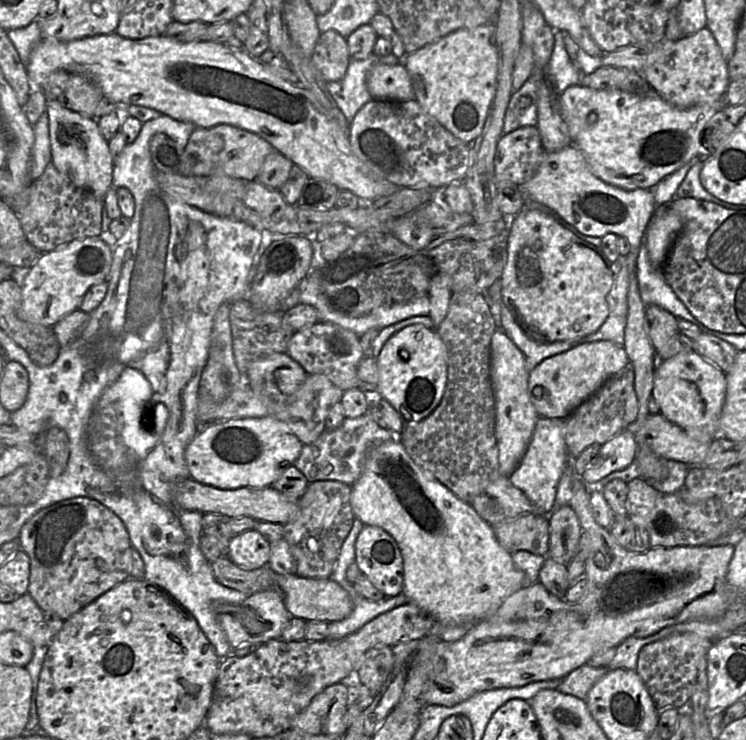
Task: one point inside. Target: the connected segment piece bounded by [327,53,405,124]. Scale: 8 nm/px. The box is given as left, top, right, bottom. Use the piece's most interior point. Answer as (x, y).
(350, 94)

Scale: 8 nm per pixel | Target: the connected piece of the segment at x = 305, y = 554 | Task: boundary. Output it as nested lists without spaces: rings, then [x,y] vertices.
[[[338,481],[310,483],[299,499],[298,515],[283,525],[284,539],[297,562],[296,575],[303,578],[331,578],[345,538],[355,519],[351,507],[351,486]]]

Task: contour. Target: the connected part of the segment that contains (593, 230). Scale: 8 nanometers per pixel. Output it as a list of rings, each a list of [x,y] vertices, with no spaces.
[[[573,141],[558,151],[544,152],[534,175],[519,186],[523,199],[549,207],[582,234],[600,238],[614,234],[626,238],[631,248],[641,248],[644,233],[657,210],[651,189],[624,190],[596,177]]]

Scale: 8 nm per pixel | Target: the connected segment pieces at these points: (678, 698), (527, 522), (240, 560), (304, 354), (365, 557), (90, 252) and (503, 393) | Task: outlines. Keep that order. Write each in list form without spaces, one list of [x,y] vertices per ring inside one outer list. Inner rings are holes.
[[[695,633],[673,634],[645,645],[640,650],[635,671],[659,710],[689,705],[694,685],[697,683],[699,661],[715,641],[717,640],[703,638]]]
[[[522,514],[492,526],[500,545],[510,554],[527,551],[548,556],[550,524],[548,516]]]
[[[256,530],[231,537],[226,556],[244,570],[254,570],[269,563],[270,543]]]
[[[316,322],[294,333],[288,342],[286,353],[298,362],[307,374],[325,375],[342,391],[361,389],[357,368],[364,352],[360,337],[332,322]]]
[[[365,525],[355,543],[355,561],[363,575],[387,597],[403,591],[403,558],[396,541],[382,528]]]
[[[100,237],[76,239],[63,247],[42,253],[37,261],[19,276],[22,301],[18,310],[21,320],[53,327],[66,315],[79,309],[86,292],[94,285],[107,281],[113,263],[113,249]]]
[[[505,330],[496,331],[490,346],[490,379],[495,402],[495,437],[498,448],[499,473],[509,477],[521,462],[531,440],[535,424],[540,415],[537,413],[528,395],[529,370],[525,365],[525,356],[506,335]]]

